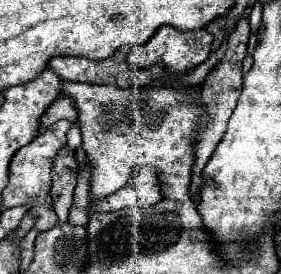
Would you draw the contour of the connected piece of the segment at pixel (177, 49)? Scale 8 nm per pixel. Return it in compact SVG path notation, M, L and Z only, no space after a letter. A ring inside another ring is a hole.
M161 25L155 35L141 47L135 47L129 55L129 61L133 63L133 67L137 69L145 69L153 63L163 63L165 69L173 71L173 73L183 73L187 69L197 67L199 63L203 63L209 53L211 53L211 41L213 35L207 29L199 29L199 31L179 31L171 25ZM137 51L139 51L139 59L137 59Z

